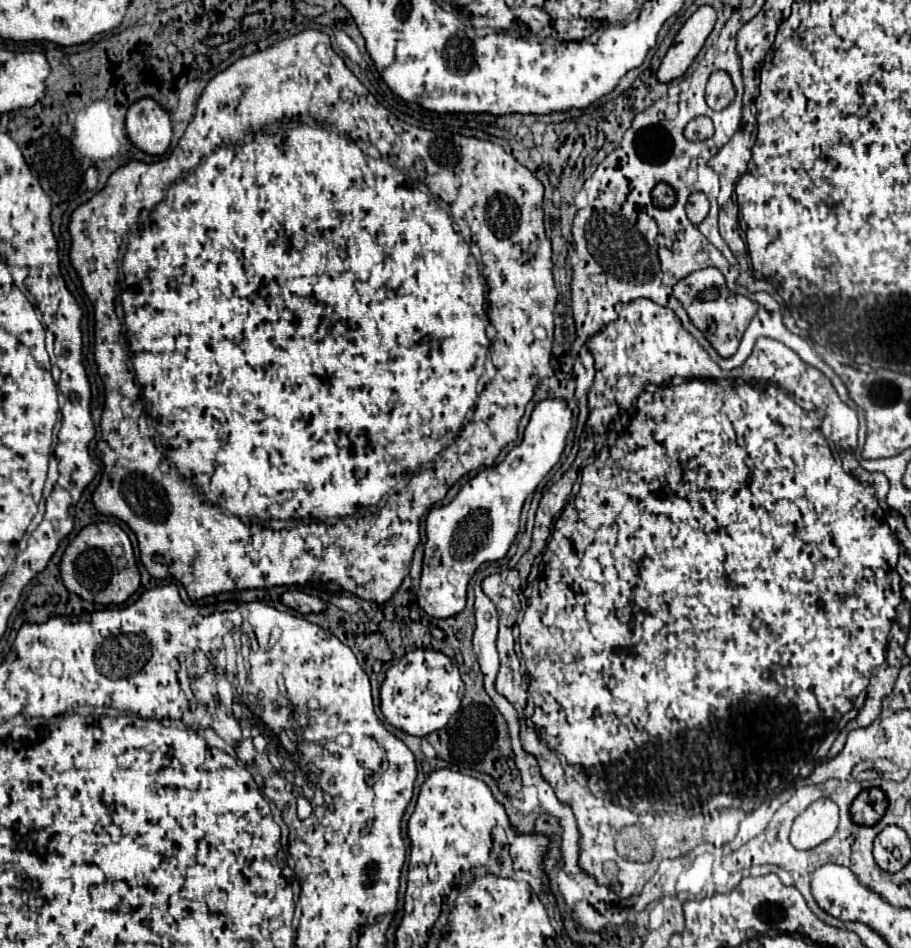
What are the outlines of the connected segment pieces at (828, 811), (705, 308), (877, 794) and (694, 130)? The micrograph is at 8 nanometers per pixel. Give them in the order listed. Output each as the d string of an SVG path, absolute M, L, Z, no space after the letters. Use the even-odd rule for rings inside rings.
M818 799L794 819L790 843L802 851L814 849L826 839L830 839L836 827L838 827L838 805L830 799Z
M714 267L694 271L686 279L678 281L676 287L674 287L674 297L684 305L688 317L692 319L692 323L706 335L706 339L718 351L720 357L732 357L736 353L736 349L740 345L740 339L742 339L742 333L746 331L748 323L752 321L752 317L758 309L756 301L752 301L748 297L742 297L742 295L730 293L728 287L726 287L724 275ZM712 323L716 323L714 333L708 331L708 327Z
M876 787L864 789L854 799L854 803L850 807L850 815L856 825L872 827L882 819L886 807L888 807L888 801L886 801L886 795L882 793L882 789L876 789Z
M708 117L692 119L684 129L684 137L688 141L706 141L712 135L714 135L714 127L712 127L712 121Z

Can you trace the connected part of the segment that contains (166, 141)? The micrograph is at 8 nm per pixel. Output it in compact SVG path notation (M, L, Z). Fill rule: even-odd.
M140 99L126 113L126 137L148 155L164 155L170 147L170 115L152 99Z

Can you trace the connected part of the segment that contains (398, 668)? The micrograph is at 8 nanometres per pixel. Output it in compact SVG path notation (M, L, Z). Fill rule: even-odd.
M416 649L406 653L386 671L386 679L380 689L380 709L384 719L396 729L406 731L408 735L426 737L450 721L450 717L458 711L462 697L464 683L458 667L444 653Z

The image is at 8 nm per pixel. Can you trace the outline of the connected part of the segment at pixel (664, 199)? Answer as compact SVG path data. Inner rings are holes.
M658 183L652 191L656 207L670 207L674 203L674 189L668 183Z

